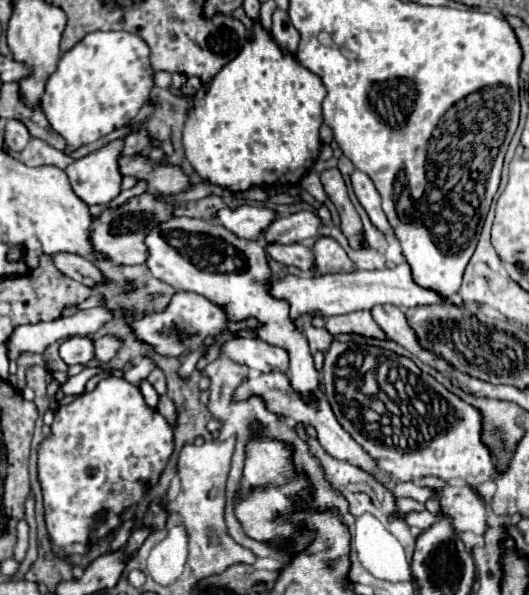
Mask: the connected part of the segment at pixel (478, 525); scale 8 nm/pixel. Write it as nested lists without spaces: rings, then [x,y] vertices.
[[[427,476],[419,480],[421,486],[431,486],[439,492],[441,510],[445,516],[453,518],[453,528],[461,532],[473,532],[473,534],[485,534],[487,530],[487,504],[485,500],[469,486],[455,486],[445,484],[439,478]]]

